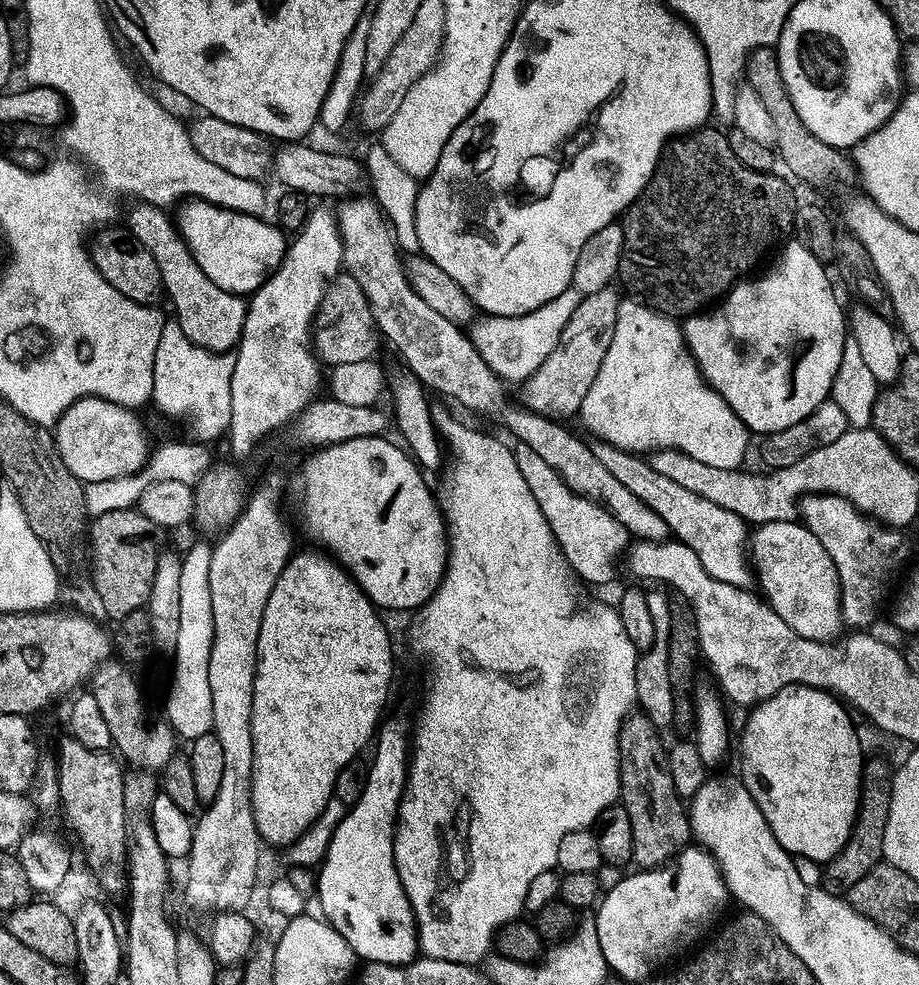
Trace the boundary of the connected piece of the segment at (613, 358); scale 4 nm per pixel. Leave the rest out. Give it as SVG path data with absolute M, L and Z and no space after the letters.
M635 298L621 299L612 345L578 416L584 419L595 439L604 440L624 452L648 454L661 448L676 448L708 466L734 469L743 465L744 455L748 452L750 433L747 426L704 380L700 367L684 343L681 325L673 317L664 316Z

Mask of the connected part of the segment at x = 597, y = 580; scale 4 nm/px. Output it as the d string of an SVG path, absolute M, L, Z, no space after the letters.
M517 443L515 447L514 455L518 470L522 473L522 478L526 478L530 494L538 498L539 510L546 518L556 544L573 573L579 579L584 578L592 584L608 583L614 576L612 564L617 554L621 551L622 554L627 549L630 540L627 530L604 507L572 492L563 478L530 446Z

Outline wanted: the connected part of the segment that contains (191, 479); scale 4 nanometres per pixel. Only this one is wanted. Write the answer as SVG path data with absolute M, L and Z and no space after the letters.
M192 440L190 442L166 442L149 455L147 463L134 475L119 476L106 482L90 482L84 484L86 510L89 517L110 514L110 510L131 508L139 501L141 494L156 482L183 482L194 487L199 478L211 466L213 460L205 443Z

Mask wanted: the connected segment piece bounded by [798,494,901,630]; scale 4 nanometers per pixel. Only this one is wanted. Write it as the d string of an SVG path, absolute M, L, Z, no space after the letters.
M806 495L799 501L798 516L806 527L826 546L826 554L834 562L836 577L840 583L840 614L845 625L853 624L853 629L864 630L876 616L896 555L900 552L901 533L889 528L870 516L858 511L846 498L834 495Z

